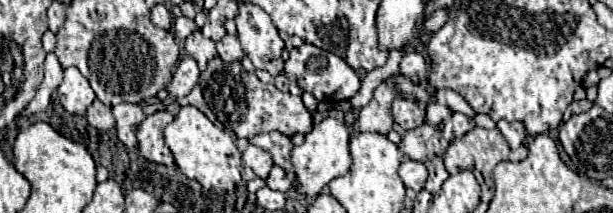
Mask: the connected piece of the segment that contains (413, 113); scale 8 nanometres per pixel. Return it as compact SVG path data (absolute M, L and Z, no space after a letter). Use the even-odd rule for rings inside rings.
M396 97L392 101L392 115L394 115L394 121L404 131L410 131L410 129L420 127L424 123L424 109L418 103L412 103L402 97Z

